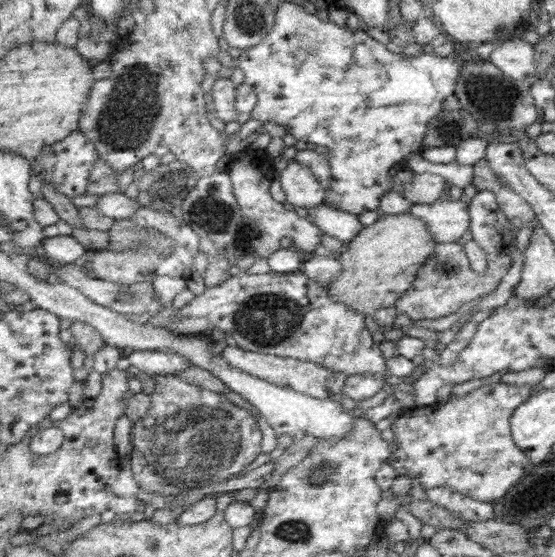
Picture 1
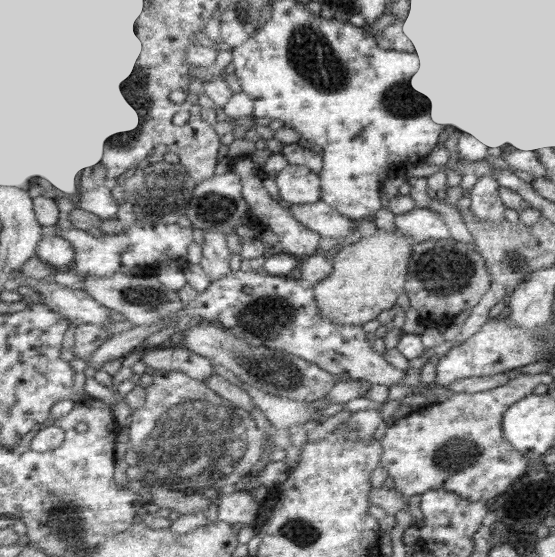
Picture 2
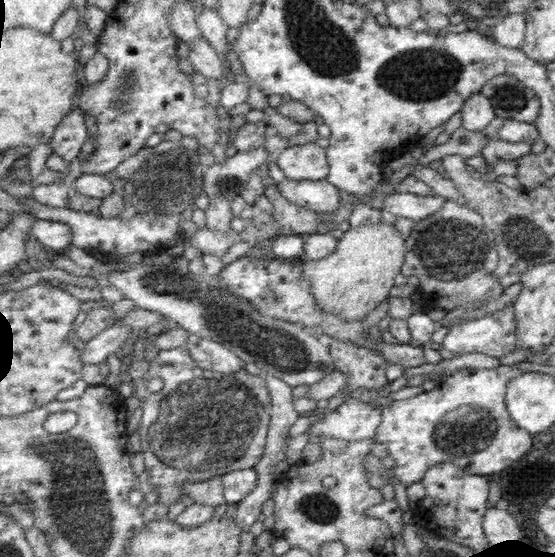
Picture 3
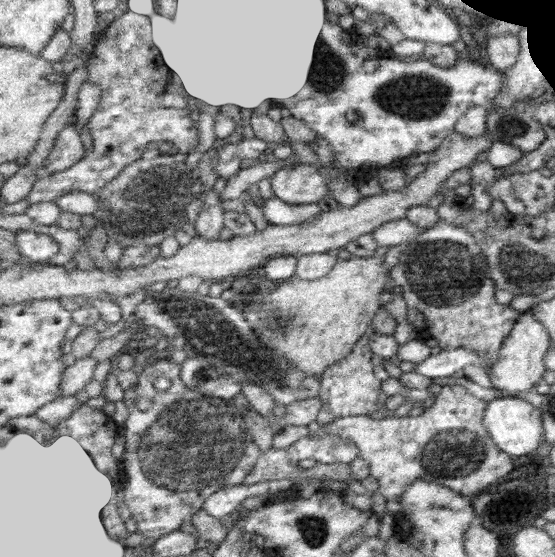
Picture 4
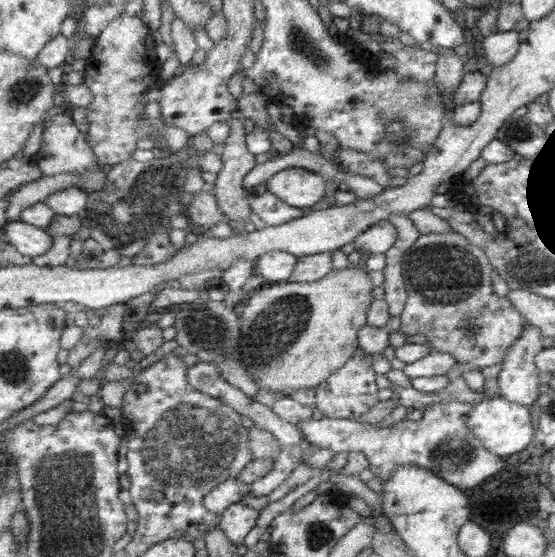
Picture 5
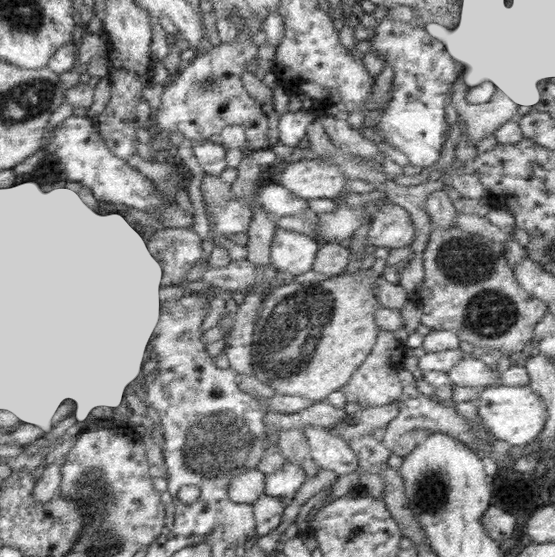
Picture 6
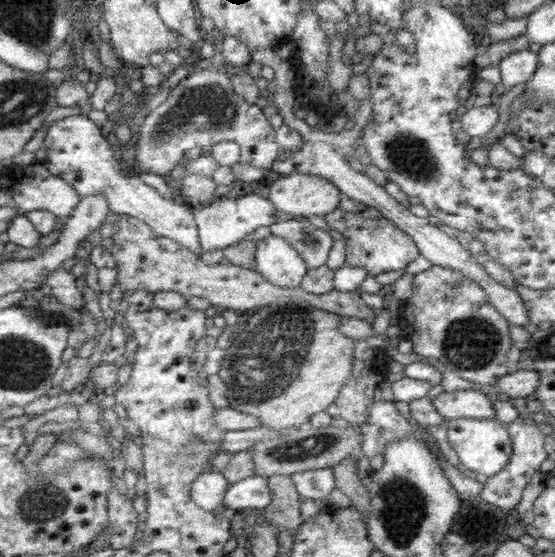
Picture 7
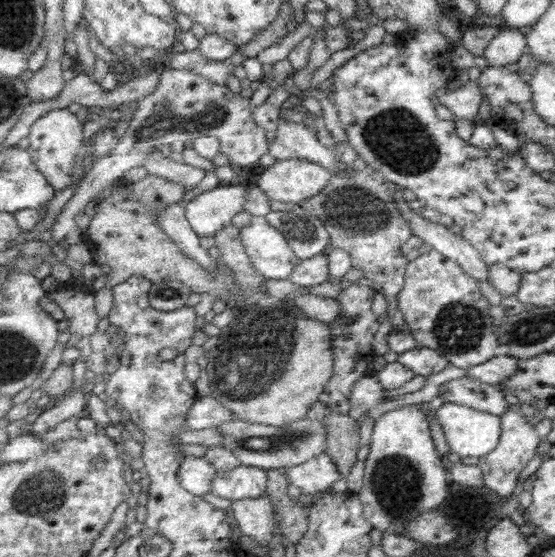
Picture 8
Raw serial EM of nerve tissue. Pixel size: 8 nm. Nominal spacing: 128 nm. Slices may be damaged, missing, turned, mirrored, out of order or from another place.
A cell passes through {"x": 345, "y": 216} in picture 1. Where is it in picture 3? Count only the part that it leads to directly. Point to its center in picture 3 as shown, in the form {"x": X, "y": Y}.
{"x": 322, "y": 196}

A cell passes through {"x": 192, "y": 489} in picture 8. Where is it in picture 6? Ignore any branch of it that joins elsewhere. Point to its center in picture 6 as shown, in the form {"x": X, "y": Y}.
{"x": 249, "y": 488}

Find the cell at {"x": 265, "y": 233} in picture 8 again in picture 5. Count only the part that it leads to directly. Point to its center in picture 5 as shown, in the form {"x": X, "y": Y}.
{"x": 276, "y": 267}

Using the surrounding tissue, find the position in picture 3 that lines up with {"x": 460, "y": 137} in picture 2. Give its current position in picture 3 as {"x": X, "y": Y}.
{"x": 465, "y": 114}

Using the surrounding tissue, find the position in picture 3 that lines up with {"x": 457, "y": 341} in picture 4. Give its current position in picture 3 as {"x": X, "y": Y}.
{"x": 465, "y": 318}

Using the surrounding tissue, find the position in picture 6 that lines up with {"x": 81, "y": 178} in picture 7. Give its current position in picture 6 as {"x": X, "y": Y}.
{"x": 86, "y": 176}

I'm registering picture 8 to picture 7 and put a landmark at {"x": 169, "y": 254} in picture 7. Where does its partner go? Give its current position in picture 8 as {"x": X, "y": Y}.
{"x": 159, "y": 248}

